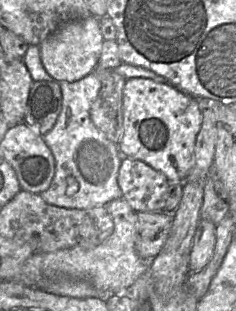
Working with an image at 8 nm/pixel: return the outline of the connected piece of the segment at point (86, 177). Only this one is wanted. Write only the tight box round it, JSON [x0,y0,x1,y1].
[39,71,123,208]

